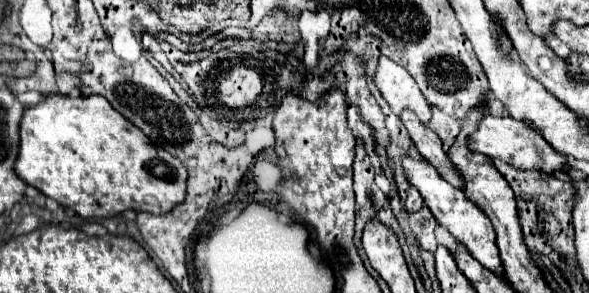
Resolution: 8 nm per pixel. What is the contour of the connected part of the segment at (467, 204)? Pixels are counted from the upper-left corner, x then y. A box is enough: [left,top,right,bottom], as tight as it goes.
[403,156,505,276]

